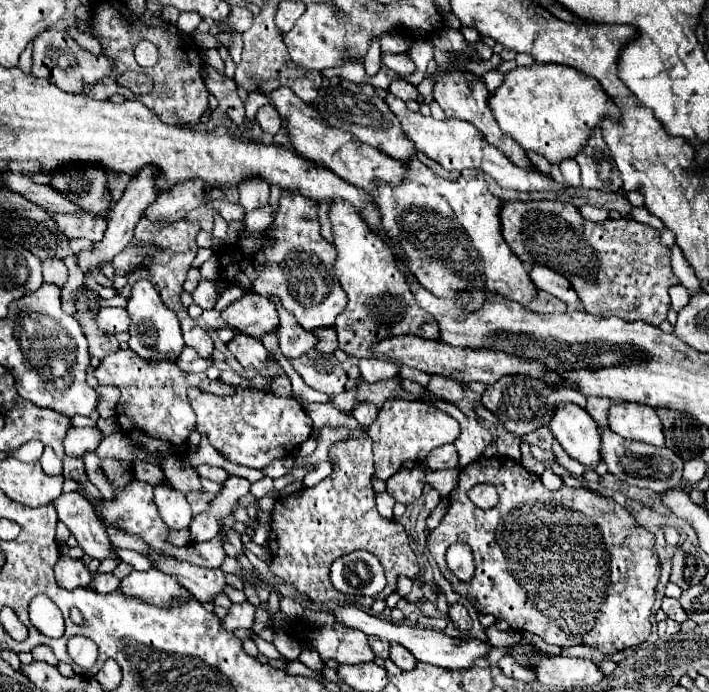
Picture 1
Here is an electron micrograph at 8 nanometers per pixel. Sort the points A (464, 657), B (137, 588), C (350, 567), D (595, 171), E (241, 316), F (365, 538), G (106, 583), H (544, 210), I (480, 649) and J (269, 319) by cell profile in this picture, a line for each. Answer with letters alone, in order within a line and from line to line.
A I
B
C
D
E J
F
G
H

